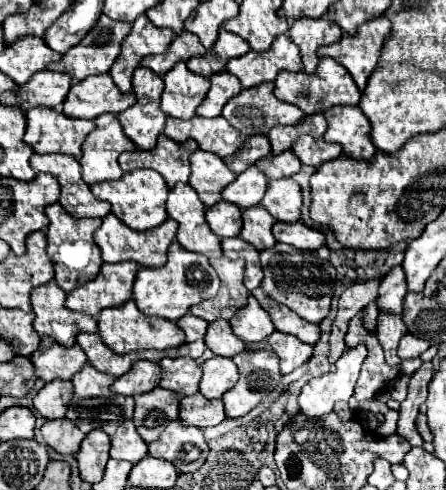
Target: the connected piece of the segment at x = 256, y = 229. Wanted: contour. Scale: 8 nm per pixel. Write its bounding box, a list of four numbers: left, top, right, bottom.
[240,205,276,251]

